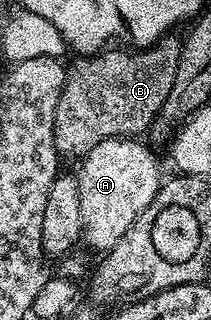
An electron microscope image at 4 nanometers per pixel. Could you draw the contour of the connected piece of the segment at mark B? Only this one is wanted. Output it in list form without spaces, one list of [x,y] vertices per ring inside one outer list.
[[[170,32],[165,35],[165,37],[161,38],[157,41],[157,43],[154,46],[146,46],[144,48],[106,48],[101,51],[100,54],[90,54],[88,56],[77,56],[74,57],[72,60],[73,63],[68,63],[68,65],[65,66],[65,79],[63,80],[63,88],[59,92],[59,104],[55,104],[55,108],[53,109],[53,143],[55,144],[55,148],[57,149],[58,155],[62,159],[65,158],[74,158],[74,160],[80,160],[85,157],[85,154],[87,152],[91,152],[91,148],[95,148],[95,144],[99,144],[103,140],[111,140],[112,138],[133,138],[134,136],[141,136],[141,133],[144,132],[145,129],[148,128],[149,125],[153,122],[153,117],[156,119],[158,115],[160,115],[161,109],[163,108],[163,104],[167,100],[167,92],[171,92],[171,84],[175,80],[175,68],[179,64],[179,52],[181,51],[181,44],[182,39],[180,37],[176,38],[176,33]]]

